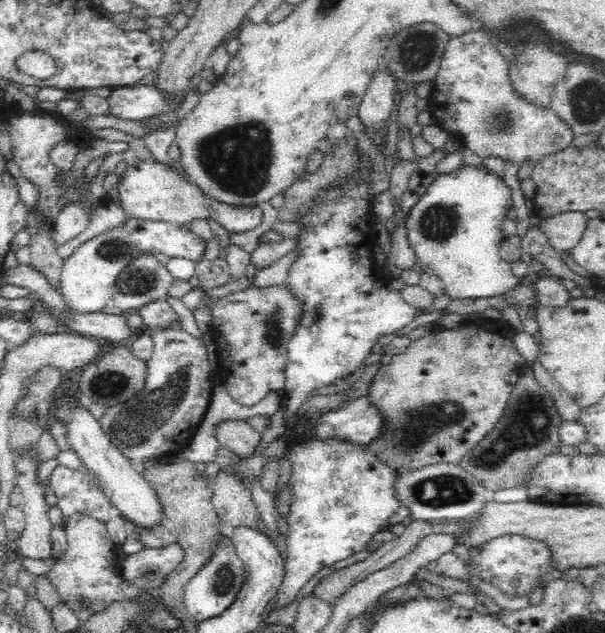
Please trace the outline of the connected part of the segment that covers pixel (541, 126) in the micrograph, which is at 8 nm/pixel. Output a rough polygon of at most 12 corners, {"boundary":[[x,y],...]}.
{"boundary":[[483,31],[450,36],[428,110],[481,158],[537,164],[569,126],[510,85]]}

